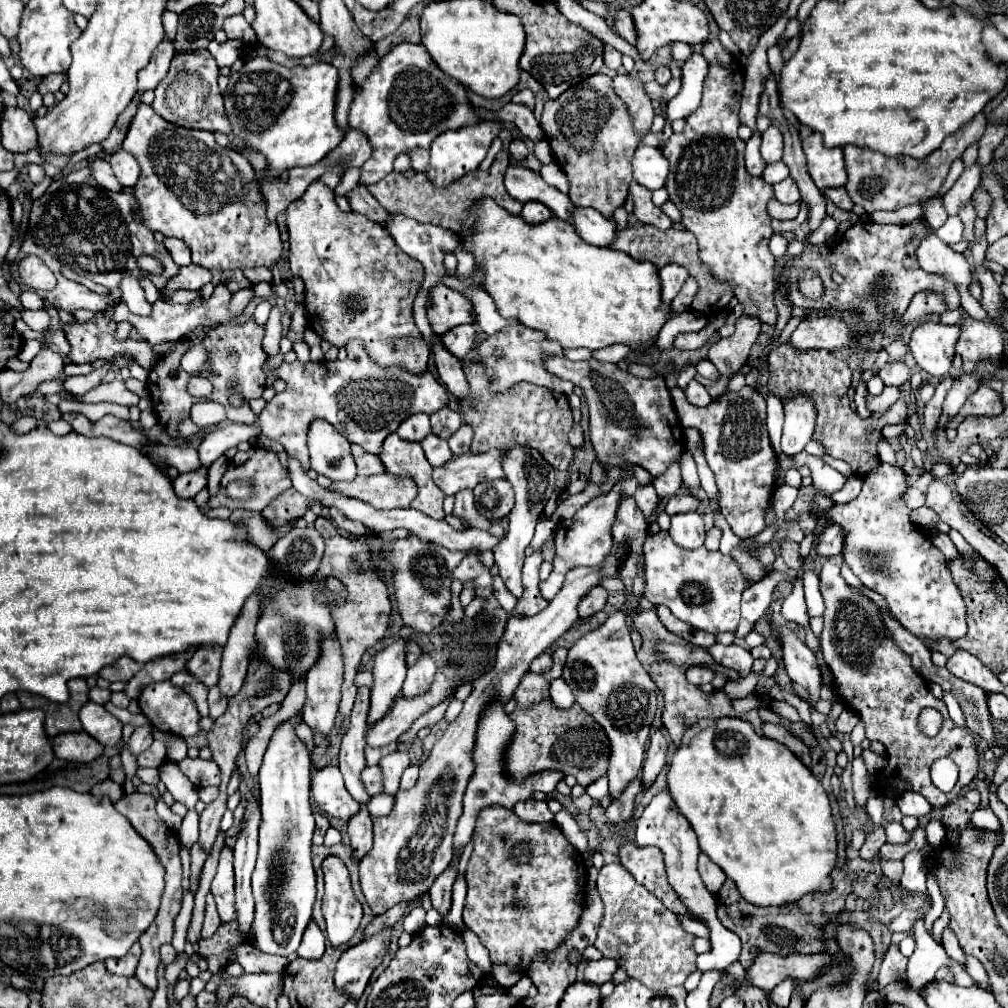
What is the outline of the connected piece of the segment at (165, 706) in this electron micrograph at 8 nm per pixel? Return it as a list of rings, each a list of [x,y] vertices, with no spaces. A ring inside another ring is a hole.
[[[171,680],[151,682],[141,690],[137,702],[149,722],[161,732],[191,738],[201,730],[201,716],[193,698],[173,686]]]

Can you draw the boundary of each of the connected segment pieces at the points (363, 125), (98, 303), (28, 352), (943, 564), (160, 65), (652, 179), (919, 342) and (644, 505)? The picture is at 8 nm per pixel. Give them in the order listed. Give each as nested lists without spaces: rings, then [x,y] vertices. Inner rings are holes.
[[[403,42],[389,50],[383,58],[379,58],[379,66],[373,70],[373,74],[355,88],[353,102],[349,108],[349,126],[355,130],[361,130],[369,142],[371,142],[371,158],[361,168],[359,184],[371,186],[379,180],[383,180],[393,170],[393,160],[401,152],[409,152],[413,148],[429,148],[429,144],[447,130],[457,130],[467,124],[475,124],[479,118],[473,114],[465,88],[457,84],[453,78],[443,74],[439,66],[433,62],[429,52],[423,44],[411,44]]]
[[[57,274],[57,304],[61,304],[61,308],[69,308],[67,312],[73,312],[73,308],[75,310],[85,308],[91,312],[101,312],[109,306],[111,300],[113,298],[85,290],[85,286]]]
[[[25,340],[23,346],[21,346],[21,352],[17,354],[17,358],[19,358],[21,362],[31,362],[33,356],[35,356],[39,350],[41,350],[41,344],[39,344],[37,340]]]
[[[881,464],[879,470],[865,476],[863,490],[855,500],[847,504],[835,504],[829,510],[811,510],[811,512],[815,514],[815,518],[825,518],[827,524],[837,524],[845,530],[845,550],[841,550],[845,564],[867,588],[879,592],[887,600],[891,614],[897,618],[897,622],[901,622],[901,626],[905,626],[913,636],[917,636],[927,644],[939,642],[943,638],[959,640],[967,634],[965,598],[957,590],[953,576],[947,568],[947,560],[943,552],[933,544],[931,534],[911,522],[911,510],[901,500],[905,488],[907,484],[903,470],[889,464]]]
[[[165,34],[163,40],[161,40],[161,44],[153,50],[147,68],[139,72],[139,92],[155,90],[155,86],[161,82],[161,78],[165,78],[173,54],[175,54],[173,44],[171,44],[169,36]]]
[[[641,144],[633,156],[633,178],[649,190],[659,190],[665,186],[667,176],[669,162],[661,154],[661,150]]]
[[[925,322],[917,326],[909,340],[909,350],[915,362],[931,376],[945,376],[955,358],[955,342],[961,334],[957,326],[943,326],[939,322]]]
[[[649,484],[649,486],[639,486],[637,490],[635,490],[635,500],[637,500],[637,506],[643,510],[643,514],[645,514],[645,518],[653,512],[653,508],[657,506],[657,492],[655,492],[655,488],[653,488],[653,484]]]

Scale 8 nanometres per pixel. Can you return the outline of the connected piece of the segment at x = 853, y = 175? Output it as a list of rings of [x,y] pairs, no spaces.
[[[977,114],[967,126],[963,126],[961,130],[957,130],[955,134],[945,138],[945,142],[941,144],[939,150],[935,150],[933,154],[929,154],[923,160],[915,160],[909,156],[889,158],[889,156],[877,154],[873,150],[865,150],[865,148],[857,148],[857,146],[845,146],[843,148],[845,166],[847,166],[847,174],[849,174],[845,190],[849,192],[851,200],[855,204],[861,204],[869,214],[875,210],[899,210],[903,206],[929,200],[937,194],[937,190],[945,182],[953,160],[961,158],[961,154],[965,152],[967,146],[981,140],[985,126],[987,126],[985,116]]]

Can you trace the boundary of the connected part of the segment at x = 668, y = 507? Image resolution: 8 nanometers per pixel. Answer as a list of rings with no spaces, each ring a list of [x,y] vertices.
[[[675,494],[669,498],[669,502],[665,504],[665,512],[669,516],[673,514],[685,514],[685,512],[693,512],[699,508],[699,498],[693,494]]]

